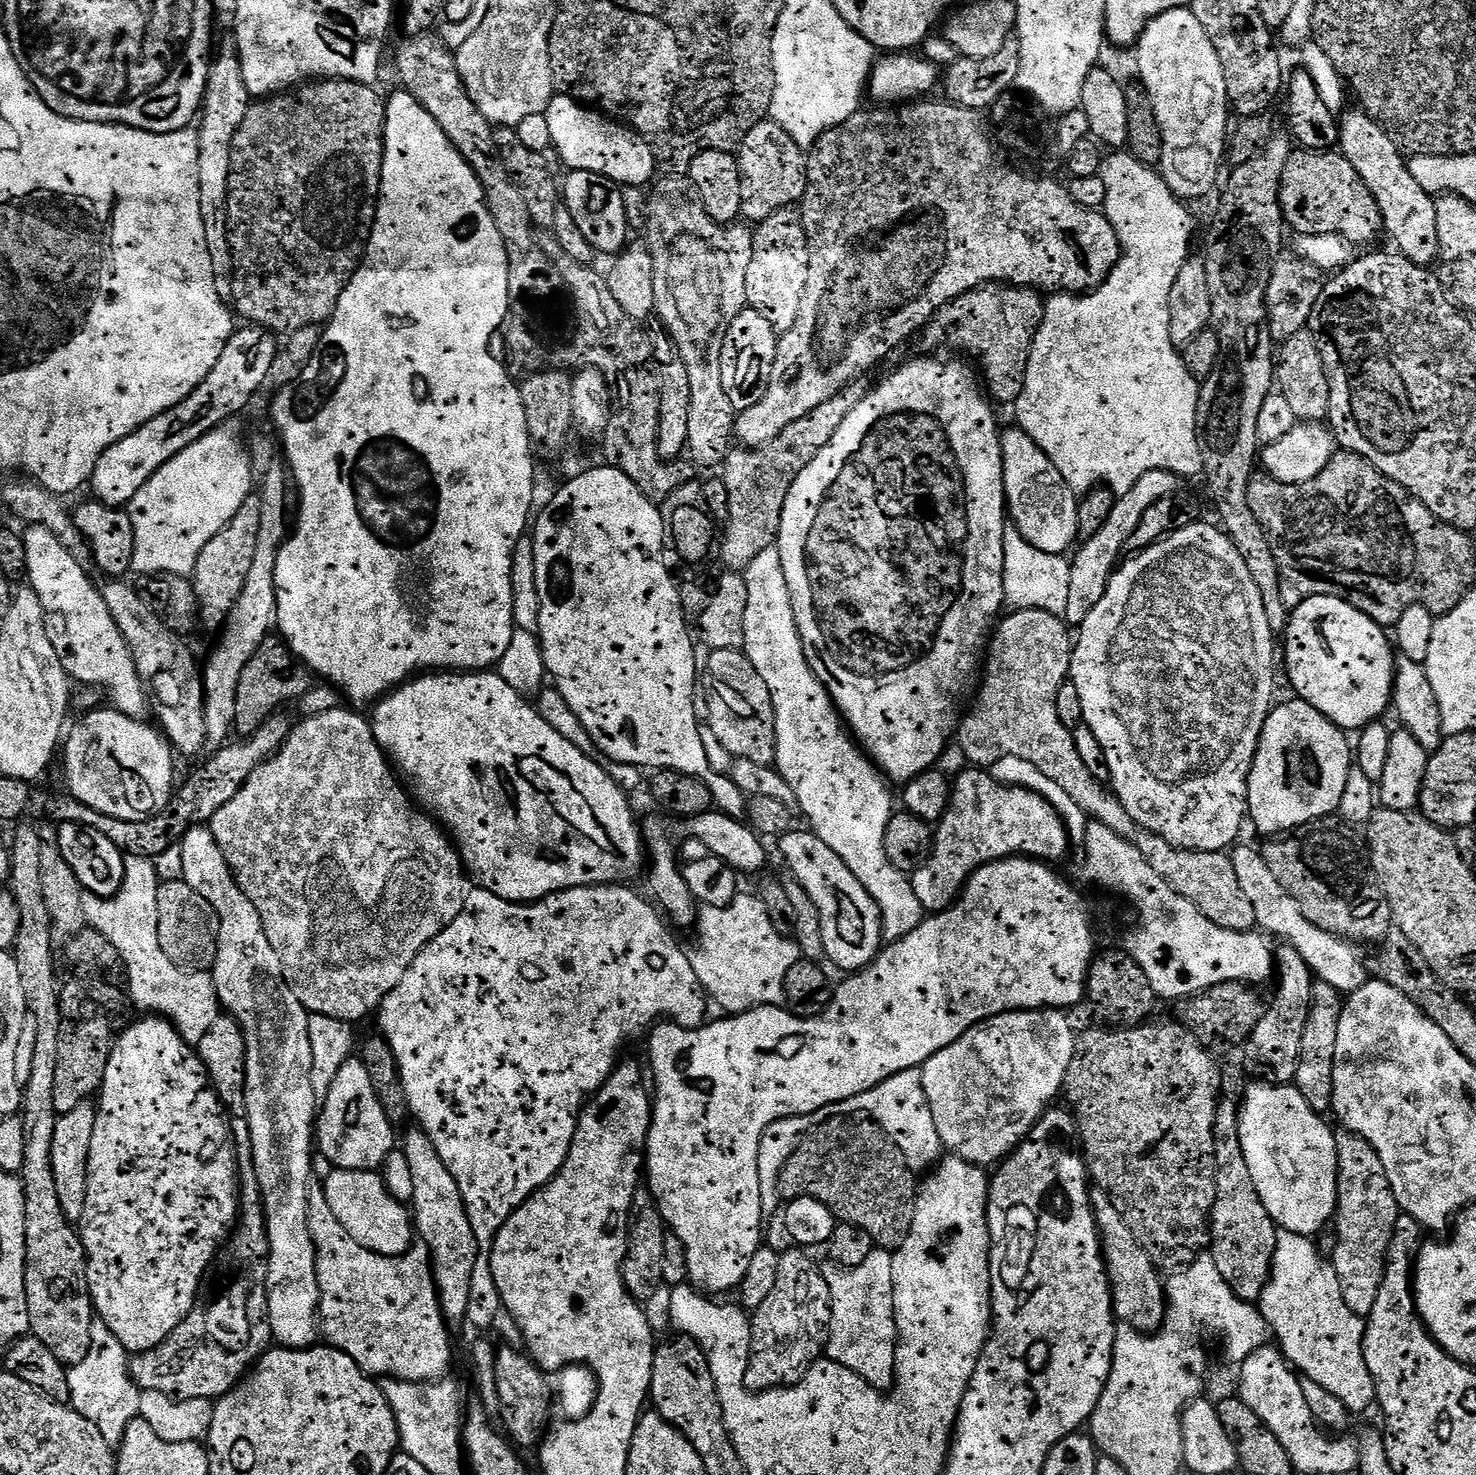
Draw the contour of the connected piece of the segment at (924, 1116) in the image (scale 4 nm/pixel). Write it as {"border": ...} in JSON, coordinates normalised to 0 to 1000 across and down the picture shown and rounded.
{"border":[[[623,724],[611,725],[600,734],[592,736],[589,740],[578,743],[574,746],[573,751],[577,755],[587,755],[596,762],[599,768],[608,777],[608,780],[611,780],[616,791],[619,793],[627,791],[638,782],[637,769],[633,763],[633,755],[630,755]]]}

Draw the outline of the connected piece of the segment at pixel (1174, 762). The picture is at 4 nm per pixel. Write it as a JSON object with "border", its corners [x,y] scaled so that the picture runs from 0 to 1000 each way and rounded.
{"border":[[[808,354],[803,357],[803,358],[797,358],[797,360],[793,361],[792,363],[789,363],[788,366],[783,367],[780,369],[778,372],[775,372],[774,374],[770,374],[765,376],[764,378],[754,387],[753,395],[751,397],[751,401],[748,402],[747,405],[744,408],[744,411],[741,411],[741,414],[738,414],[738,416],[736,416],[736,419],[730,424],[730,428],[732,428],[732,434],[728,435],[726,440],[726,448],[724,452],[725,456],[726,466],[728,466],[730,473],[732,474],[732,484],[735,492],[737,492],[738,495],[741,496],[748,506],[749,517],[751,520],[752,525],[752,534],[755,537],[759,545],[763,549],[763,552],[766,552],[766,555],[770,559],[770,561],[775,561],[778,564],[786,567],[792,572],[793,575],[800,575],[801,576],[806,576],[807,578],[829,578],[834,576],[835,573],[840,569],[840,558],[843,558],[844,556],[844,540],[846,538],[846,522],[847,520],[846,511],[837,510],[840,507],[840,504],[843,502],[843,498],[846,496],[846,493],[848,491],[848,479],[850,477],[854,477],[856,475],[856,471],[859,469],[859,463],[862,461],[862,447],[865,447],[866,439],[862,437],[862,431],[863,427],[860,424],[860,422],[858,419],[858,411],[855,408],[855,403],[852,400],[852,397],[850,395],[850,392],[847,392],[847,386],[844,384],[844,381],[841,378],[841,376],[832,365],[832,361],[827,359],[823,355],[816,355],[816,354]]]}

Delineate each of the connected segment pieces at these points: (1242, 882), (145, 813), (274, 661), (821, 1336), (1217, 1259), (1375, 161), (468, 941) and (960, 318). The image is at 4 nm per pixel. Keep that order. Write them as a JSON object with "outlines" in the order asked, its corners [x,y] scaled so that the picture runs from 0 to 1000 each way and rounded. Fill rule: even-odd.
{"outlines":[[[[839,573],[834,578],[835,584],[839,599],[841,606],[844,607],[847,613],[850,615],[852,628],[858,634],[863,633],[874,639],[883,654],[894,664],[904,668],[908,673],[913,674],[923,669],[926,666],[927,660],[925,656],[920,652],[920,649],[915,639],[909,637],[907,635],[897,632],[894,628],[890,628],[882,620],[877,609],[868,603],[866,597],[860,592],[856,580],[846,574]],[[860,633],[860,633],[860,633]]],[[[76,479],[69,480],[60,482],[58,485],[60,486],[47,499],[45,497],[45,504],[42,507],[43,526],[46,528],[45,536],[58,546],[72,553],[83,556],[98,556],[106,551],[110,551],[117,544],[118,539],[118,531],[117,532],[117,508],[113,501],[105,493],[103,494],[97,487],[87,486],[83,483],[79,483]]],[[[182,430],[172,441],[172,446],[167,449],[164,454],[164,460],[161,460],[161,468],[160,468],[160,487],[159,493],[173,495],[182,488],[188,482],[189,477],[192,477],[195,474],[204,473],[209,471],[213,466],[212,456],[208,453],[202,452],[195,437],[189,431]]],[[[533,847],[528,849],[528,858],[527,858],[527,866],[524,869],[524,875],[522,875],[522,877],[518,879],[514,885],[513,885],[509,890],[509,901],[509,901],[509,908],[509,908],[509,917],[507,921],[507,928],[505,929],[503,933],[504,940],[507,944],[521,944],[522,941],[533,941],[535,938],[539,938],[545,932],[547,931],[547,927],[549,925],[553,924],[554,922],[556,921],[557,917],[560,914],[560,906],[561,904],[561,898],[564,894],[564,881],[562,880],[562,875],[561,874],[561,866],[557,862],[555,862],[553,860],[553,857],[549,854],[548,849],[545,847],[537,847],[539,849],[533,849]]],[[[829,816],[828,823],[824,822],[823,826],[820,827],[820,832],[822,834],[820,853],[825,858],[825,862],[828,864],[829,868],[837,874],[837,879],[840,881],[852,882],[854,875],[859,870],[859,866],[861,864],[862,852],[866,839],[864,831],[859,824],[857,826],[854,826],[854,819],[832,819],[832,816]]],[[[911,75],[907,81],[907,105],[913,108],[923,123],[932,135],[937,157],[944,163],[945,170],[959,179],[970,180],[972,174],[976,173],[973,150],[973,136],[958,123],[954,117],[954,112],[945,96],[938,89],[926,76]]],[[[417,599],[400,599],[398,602],[384,602],[382,605],[375,605],[373,607],[362,612],[341,610],[339,607],[335,607],[329,602],[320,602],[320,605],[319,603],[315,607],[314,616],[308,625],[285,644],[275,660],[272,660],[270,668],[267,668],[267,671],[264,671],[264,674],[257,680],[256,689],[257,689],[257,699],[262,705],[271,724],[271,735],[274,737],[276,753],[280,757],[282,756],[281,761],[287,765],[291,774],[294,774],[294,780],[297,781],[297,785],[299,786],[302,793],[308,796],[308,801],[310,803],[316,823],[318,826],[318,831],[321,834],[322,844],[325,845],[325,854],[331,856],[333,853],[333,841],[339,836],[339,832],[347,825],[348,820],[354,818],[358,811],[368,803],[372,803],[377,798],[377,794],[381,791],[388,776],[389,758],[392,757],[399,744],[406,740],[415,729],[415,725],[419,721],[417,715],[419,715],[420,710],[425,705],[430,704],[433,700],[438,700],[442,695],[451,690],[461,694],[463,697],[474,696],[478,692],[478,678],[476,675],[475,667],[468,656],[467,647],[464,643],[458,641],[448,619],[438,609],[436,611],[432,605],[428,605],[425,601]]],[[[667,193],[665,195],[657,197],[631,212],[626,225],[626,233],[629,236],[643,233],[650,239],[664,241],[664,249],[667,252],[671,271],[678,271],[683,275],[688,275],[692,267],[702,221],[707,215],[708,204],[706,201],[705,203],[705,201],[704,197],[682,193]]]]}

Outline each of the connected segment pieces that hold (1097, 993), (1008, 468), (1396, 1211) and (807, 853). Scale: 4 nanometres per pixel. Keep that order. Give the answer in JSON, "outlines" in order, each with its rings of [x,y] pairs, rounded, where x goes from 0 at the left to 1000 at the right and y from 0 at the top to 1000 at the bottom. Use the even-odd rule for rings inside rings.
{"outlines":[[[[762,645],[747,645],[741,650],[737,656],[737,663],[734,665],[736,681],[740,683],[741,687],[745,691],[743,692],[756,698],[776,694],[780,689],[778,688],[780,687],[780,683],[785,681],[776,661]]],[[[690,289],[678,293],[678,307],[680,317],[682,347],[688,355],[688,360],[698,369],[704,369],[709,363],[729,363],[730,339],[722,332],[720,321],[709,308]]],[[[929,788],[930,789],[911,789],[907,790],[905,796],[905,824],[904,825],[904,833],[905,830],[905,847],[903,847],[902,852],[901,851],[901,856],[902,860],[907,864],[907,872],[909,880],[912,883],[912,885],[915,885],[915,888],[918,892],[925,894],[928,891],[928,888],[931,888],[931,883],[934,880],[934,875],[935,870],[938,866],[938,858],[940,856],[940,845],[943,841],[943,835],[944,834],[944,828],[949,824],[949,818],[946,817],[946,813],[943,809],[943,805],[940,801],[939,793],[934,788]]],[[[535,563],[528,567],[528,578],[537,591],[537,594],[541,601],[545,602],[546,606],[552,613],[555,614],[556,618],[557,633],[560,638],[560,647],[566,648],[566,654],[574,658],[582,658],[589,653],[594,647],[593,643],[593,635],[595,637],[595,627],[596,625],[596,617],[594,616],[592,609],[586,604],[584,598],[576,593],[576,587],[557,571],[550,563],[539,564]],[[580,613],[583,618],[575,618]],[[583,628],[583,635],[577,629]]]]}

